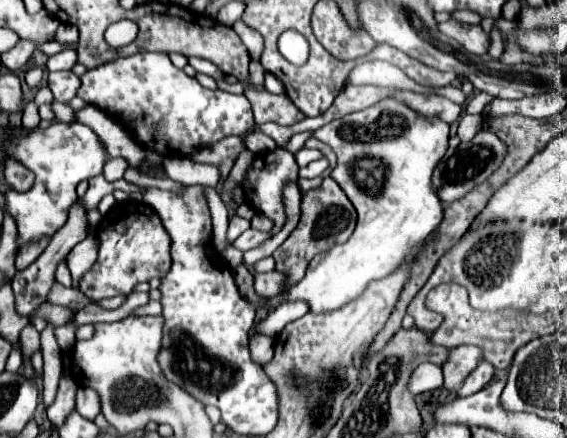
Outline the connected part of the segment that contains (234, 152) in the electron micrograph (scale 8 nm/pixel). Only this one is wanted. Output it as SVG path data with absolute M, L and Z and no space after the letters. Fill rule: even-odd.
M227 137L227 139L221 139L219 143L215 143L213 149L203 149L203 151L191 155L191 159L219 167L221 181L225 181L231 173L231 165L235 165L241 151L245 151L241 137ZM225 165L229 165L229 169L225 169Z

